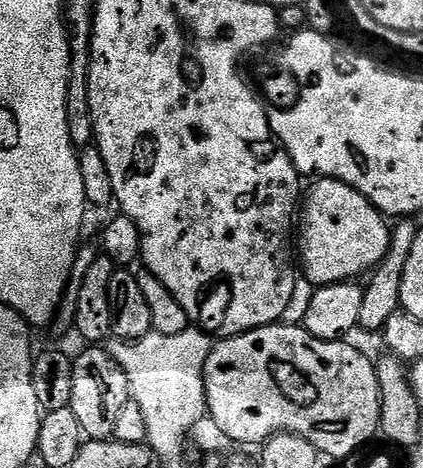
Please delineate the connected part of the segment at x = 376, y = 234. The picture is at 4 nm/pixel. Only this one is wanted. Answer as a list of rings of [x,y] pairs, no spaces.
[[[317,178],[312,188],[307,188],[302,199],[304,220],[298,223],[298,263],[302,275],[312,282],[313,288],[328,287],[331,283],[346,283],[359,280],[375,271],[386,257],[390,245],[390,223],[379,209],[362,193],[337,179]]]

